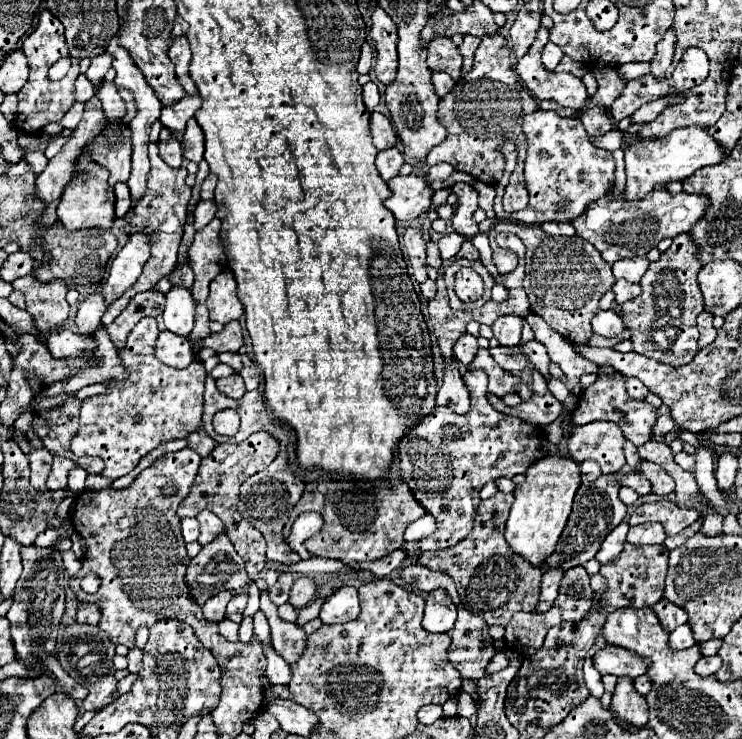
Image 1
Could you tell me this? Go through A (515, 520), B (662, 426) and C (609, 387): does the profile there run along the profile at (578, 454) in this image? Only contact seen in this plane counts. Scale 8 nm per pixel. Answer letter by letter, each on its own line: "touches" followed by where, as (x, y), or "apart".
A: touches (573, 461)
B: apart
C: touches (599, 420)

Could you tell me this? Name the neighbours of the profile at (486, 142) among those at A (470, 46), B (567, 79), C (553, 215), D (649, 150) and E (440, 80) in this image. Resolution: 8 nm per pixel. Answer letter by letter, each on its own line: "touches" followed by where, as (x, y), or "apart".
A: touches (473, 59)
B: touches (525, 87)
C: touches (523, 119)
D: apart
E: touches (449, 91)

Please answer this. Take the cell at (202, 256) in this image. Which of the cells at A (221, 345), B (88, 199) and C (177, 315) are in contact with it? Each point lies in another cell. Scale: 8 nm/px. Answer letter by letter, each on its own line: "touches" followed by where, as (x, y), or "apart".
A: touches (202, 337)
B: apart
C: touches (195, 311)

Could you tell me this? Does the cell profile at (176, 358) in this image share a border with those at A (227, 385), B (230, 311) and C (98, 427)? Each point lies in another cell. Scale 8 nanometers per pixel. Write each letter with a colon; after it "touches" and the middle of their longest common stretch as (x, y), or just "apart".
A: apart
B: apart
C: touches (165, 363)

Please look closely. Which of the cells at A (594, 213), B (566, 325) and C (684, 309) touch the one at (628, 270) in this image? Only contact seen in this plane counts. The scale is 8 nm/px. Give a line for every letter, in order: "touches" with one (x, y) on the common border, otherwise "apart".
A: touches (629, 258)
B: touches (612, 272)
C: touches (644, 272)

